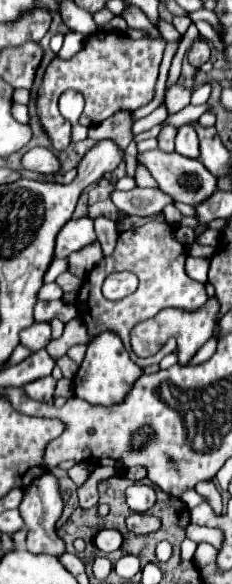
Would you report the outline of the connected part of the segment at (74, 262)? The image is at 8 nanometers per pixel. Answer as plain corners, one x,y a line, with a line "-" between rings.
94,241
92,245
88,245
88,249
80,249
68,257
68,261
70,261
68,271
72,271
78,277
86,277
90,273
90,269
96,263
100,263
100,259
104,259
102,247
100,247
100,241

